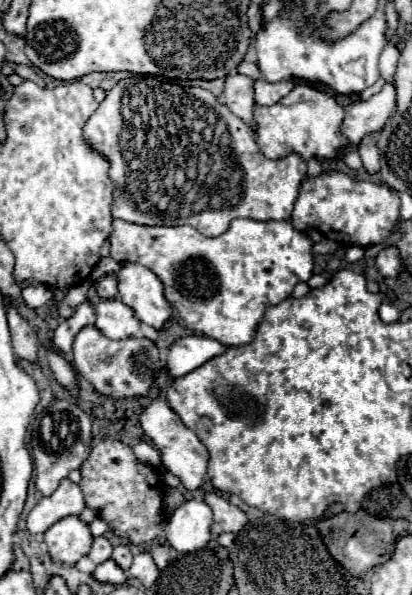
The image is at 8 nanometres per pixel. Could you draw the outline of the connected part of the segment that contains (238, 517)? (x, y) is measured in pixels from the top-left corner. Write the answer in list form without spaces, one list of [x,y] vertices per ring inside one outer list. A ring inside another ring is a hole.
[[[204,493],[202,499],[214,515],[214,523],[210,525],[212,533],[238,533],[248,523],[246,515],[218,493]]]

